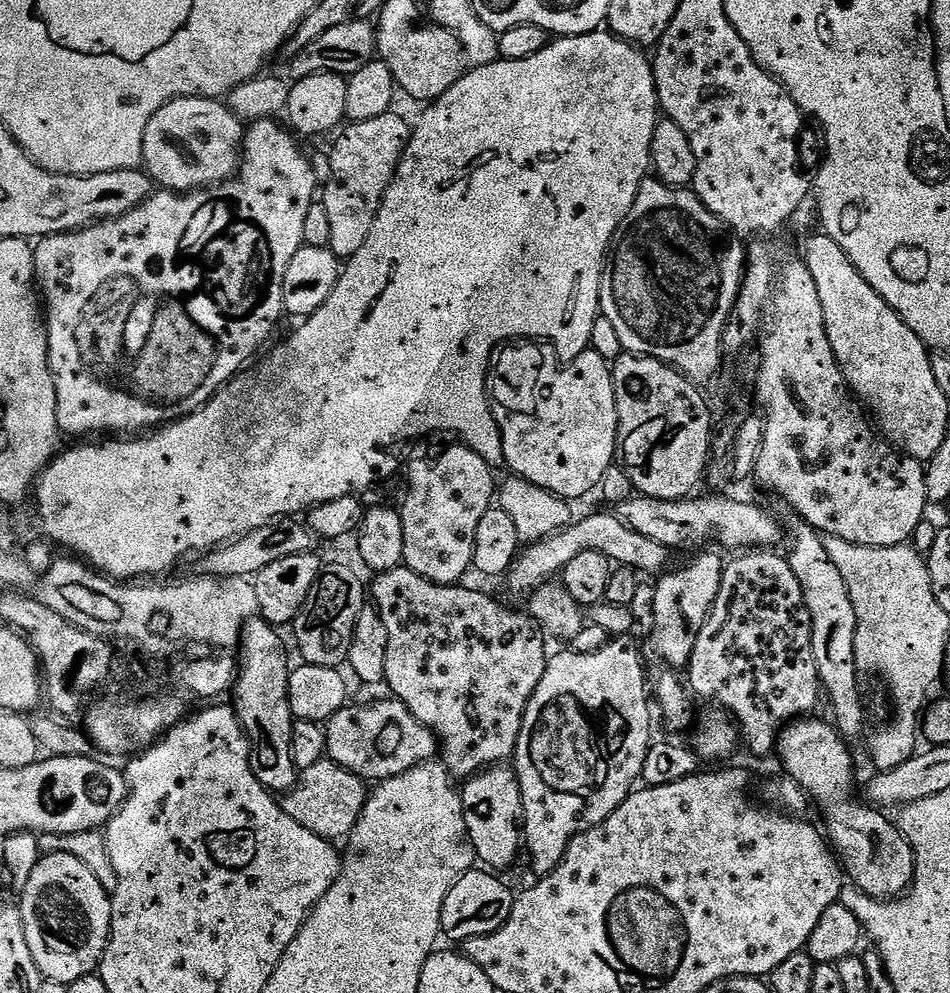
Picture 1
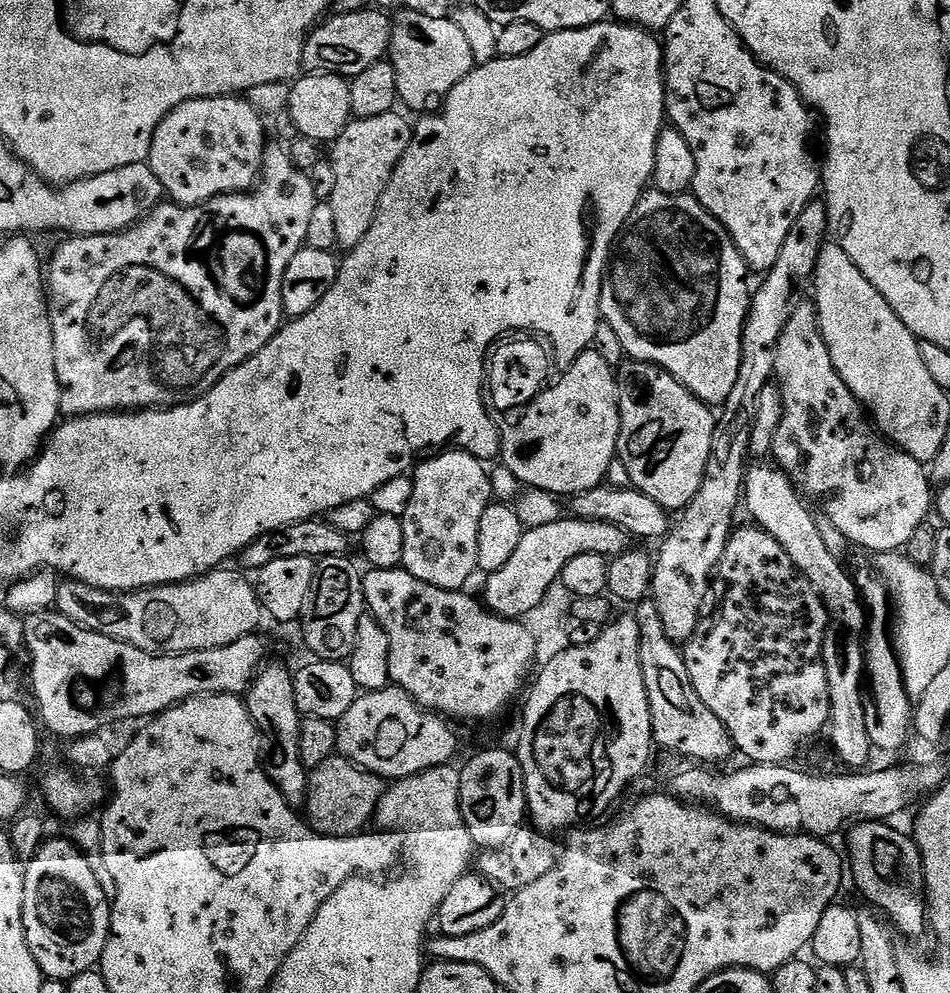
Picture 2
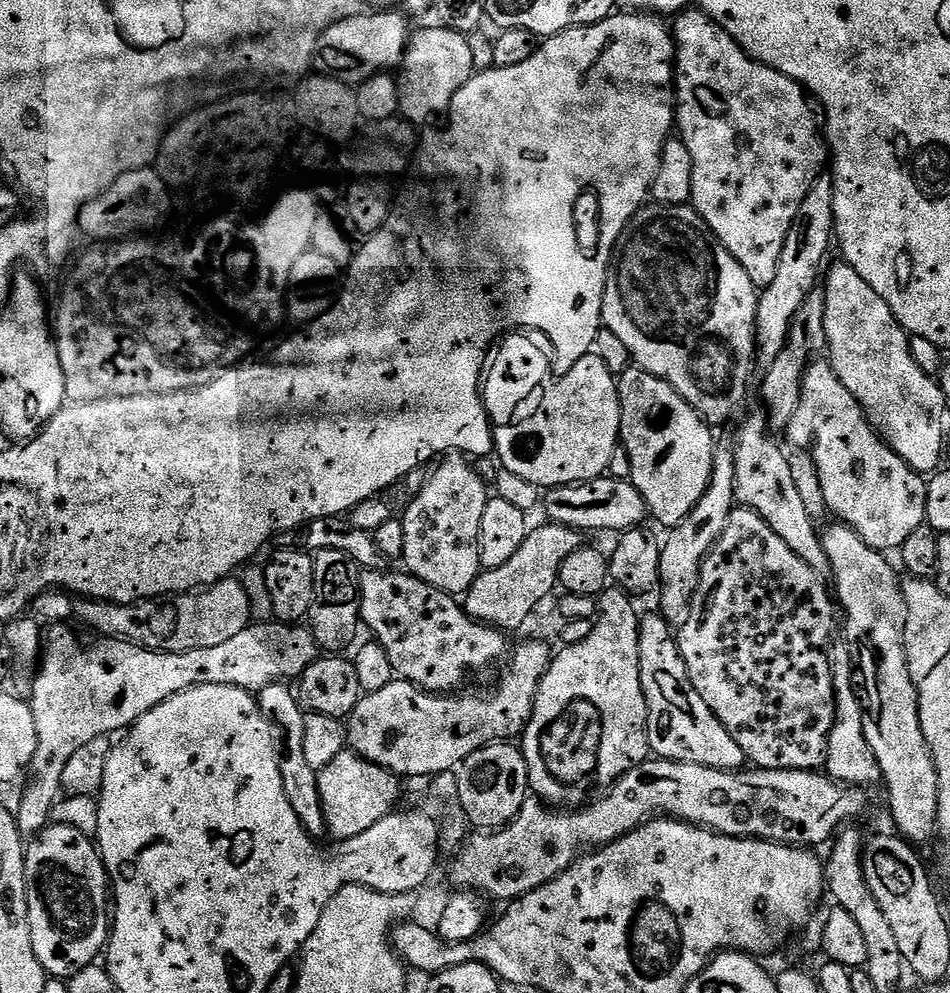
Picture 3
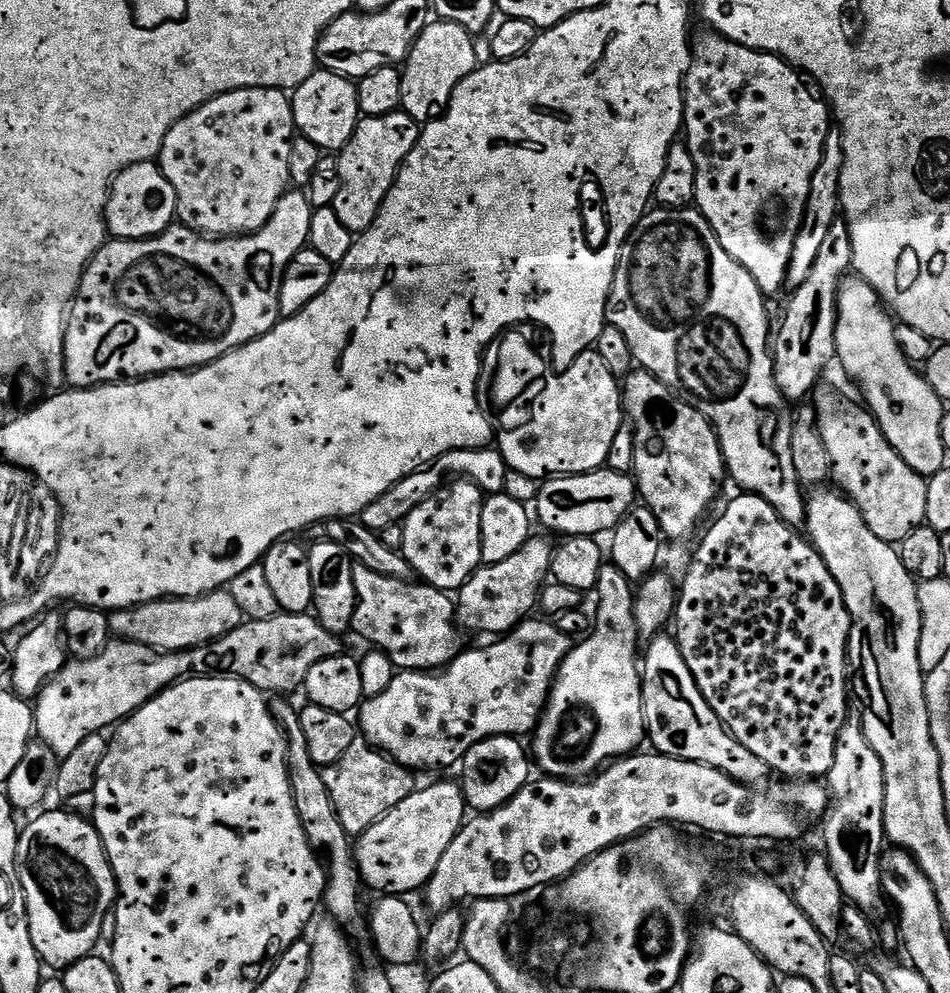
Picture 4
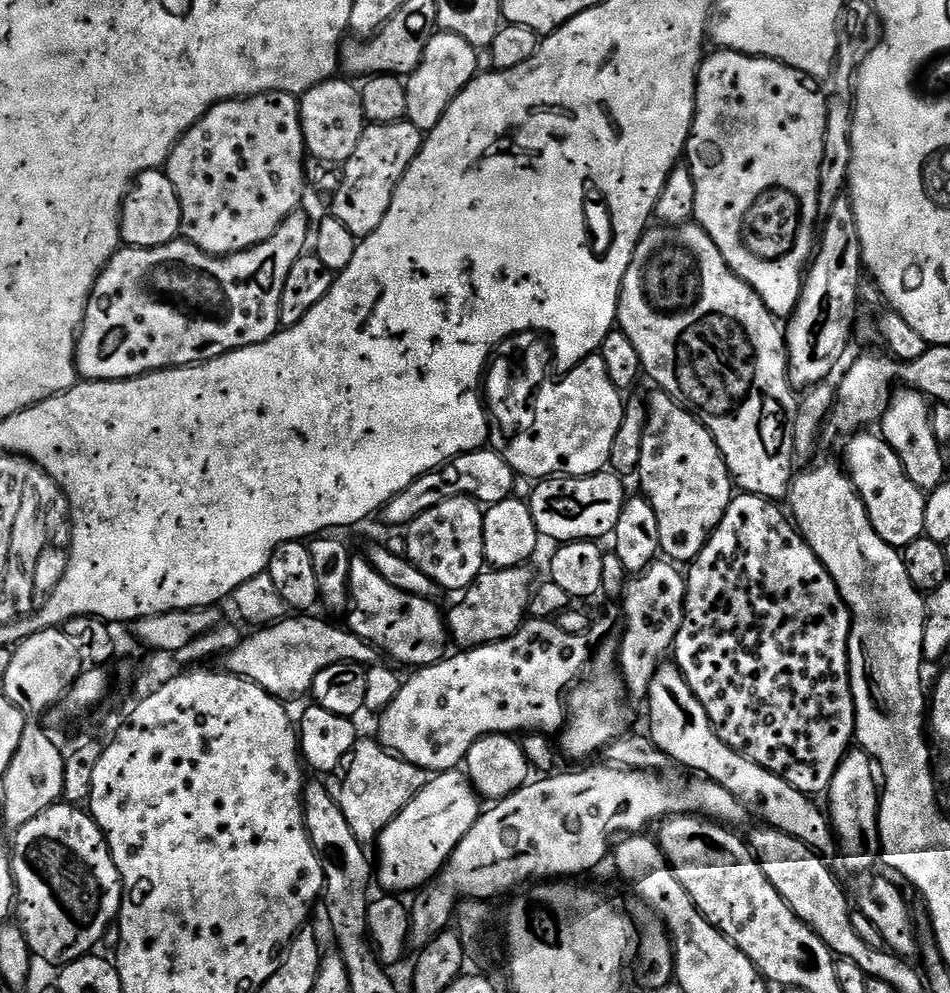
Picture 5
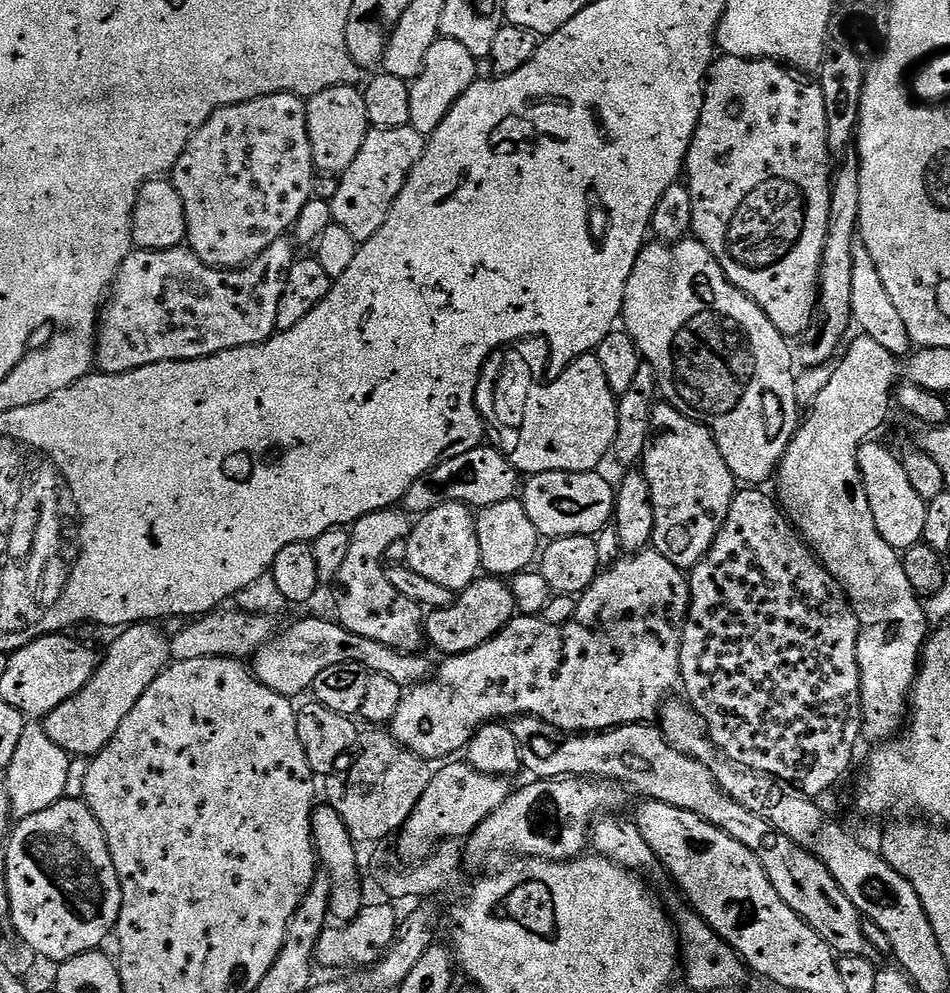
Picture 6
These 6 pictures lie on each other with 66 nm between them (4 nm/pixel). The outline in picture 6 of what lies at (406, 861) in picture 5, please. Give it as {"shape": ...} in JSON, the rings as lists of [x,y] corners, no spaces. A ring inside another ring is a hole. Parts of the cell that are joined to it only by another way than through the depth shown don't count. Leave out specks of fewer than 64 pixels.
{"shape":[[[456,762],[445,763],[433,771],[430,786],[426,786],[426,794],[422,794],[422,802],[418,802],[418,806],[414,806],[414,814],[410,814],[410,818],[400,829],[398,839],[400,839],[402,859],[410,860],[409,862],[420,862],[432,855],[441,841],[471,836],[472,831],[486,818],[490,818],[490,814],[494,814],[494,810],[498,810],[498,806],[502,806],[502,802],[506,802],[508,796],[512,795],[514,791],[514,784],[511,784],[513,781],[507,776],[480,773],[467,762],[452,763]]]}

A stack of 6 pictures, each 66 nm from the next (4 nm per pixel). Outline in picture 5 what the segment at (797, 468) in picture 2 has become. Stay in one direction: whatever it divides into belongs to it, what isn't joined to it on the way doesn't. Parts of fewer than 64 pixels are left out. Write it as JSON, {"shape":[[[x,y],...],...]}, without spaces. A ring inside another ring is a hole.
{"shape":[[[861,430],[847,441],[844,448],[843,467],[846,469],[856,493],[866,506],[866,514],[884,541],[897,550],[924,536],[926,510],[925,493],[906,474],[898,454],[885,442],[883,435],[872,430]]]}

